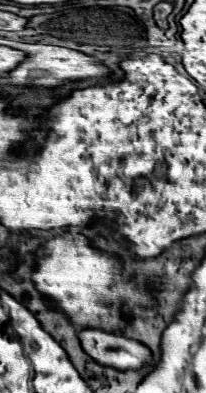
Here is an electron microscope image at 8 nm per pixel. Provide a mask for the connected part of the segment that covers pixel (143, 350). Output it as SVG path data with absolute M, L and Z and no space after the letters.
M81 330L83 350L99 364L113 366L117 370L137 370L153 358L149 346L123 334L111 334L105 330Z

